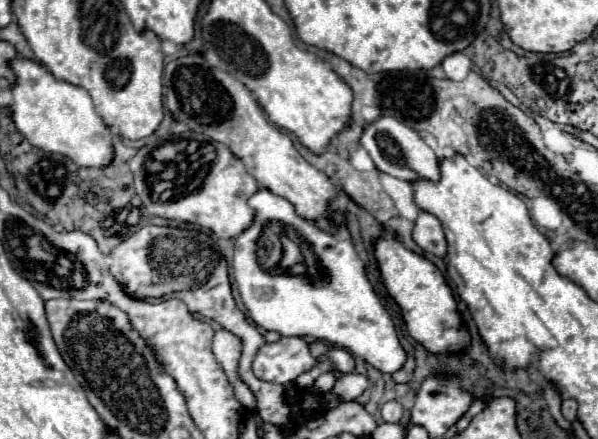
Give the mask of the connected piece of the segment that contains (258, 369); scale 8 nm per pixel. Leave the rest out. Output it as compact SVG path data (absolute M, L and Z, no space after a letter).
M282 337L258 349L252 371L262 381L286 385L316 365L318 359L310 353L310 345L302 337Z

